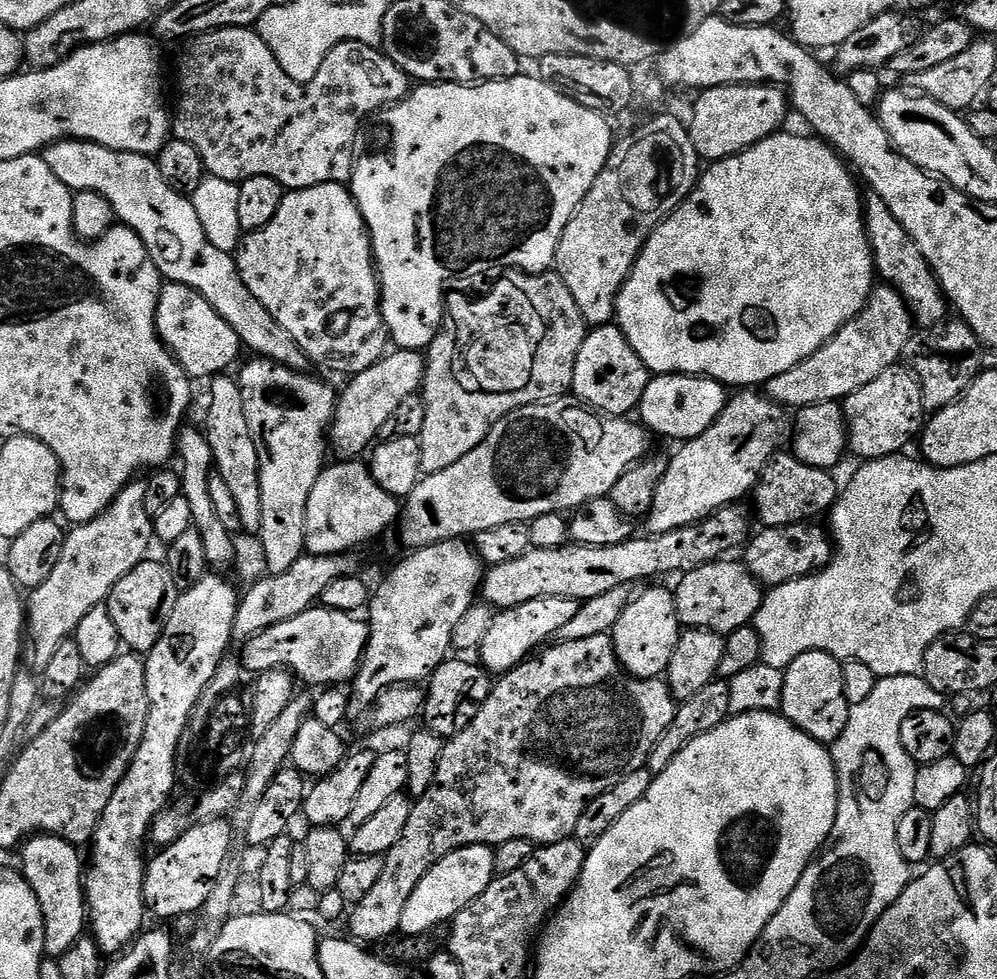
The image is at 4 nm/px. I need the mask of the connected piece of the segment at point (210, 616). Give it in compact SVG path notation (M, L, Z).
M205 574L193 588L181 591L178 602L174 606L174 614L170 614L170 622L162 630L162 638L146 654L144 673L146 674L146 698L148 699L148 717L146 718L146 734L142 734L142 742L138 742L138 750L114 794L110 794L110 802L106 802L106 810L102 810L102 818L98 822L95 834L90 841L92 848L92 865L89 863L84 878L84 898L88 906L88 922L91 939L95 940L105 957L115 958L145 931L144 916L144 840L149 839L152 823L162 814L173 799L172 791L176 788L176 755L180 752L180 743L184 740L184 731L189 731L192 717L196 715L196 707L210 686L210 678L218 670L218 666L229 655L228 647L234 644L232 631L236 608L240 604L241 593L224 576Z

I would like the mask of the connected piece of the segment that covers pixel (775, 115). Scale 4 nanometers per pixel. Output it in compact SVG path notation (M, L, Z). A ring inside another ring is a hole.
M727 84L721 88L706 88L699 93L692 108L690 131L696 152L701 161L715 162L737 156L750 146L762 142L767 136L774 136L785 127L784 119L790 113L790 100L783 88L771 84Z

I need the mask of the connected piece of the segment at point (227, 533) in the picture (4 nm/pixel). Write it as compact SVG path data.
M191 426L185 427L180 433L180 439L178 441L178 460L180 456L179 467L182 469L180 472L180 481L182 482L182 494L186 498L186 502L190 502L190 514L192 515L192 526L198 530L198 534L202 534L202 547L206 549L206 558L208 559L209 565L216 566L216 564L232 564L235 561L235 542L233 540L234 534L230 530L226 530L226 526L222 526L222 518L218 518L218 513L214 510L214 502L210 499L210 478L214 474L214 461L212 458L212 447L208 441L207 435L203 431L200 432L196 428L191 428Z

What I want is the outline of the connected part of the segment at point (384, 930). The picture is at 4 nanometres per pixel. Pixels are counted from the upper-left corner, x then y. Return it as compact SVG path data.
M611 635L560 640L545 647L539 654L533 655L518 667L503 673L493 683L491 694L486 698L482 710L478 710L478 718L474 718L474 722L470 722L470 726L466 726L466 730L462 730L445 743L442 758L438 762L438 774L434 774L434 782L430 786L430 790L426 790L426 794L413 803L410 822L406 822L406 830L402 830L402 838L384 857L382 874L378 877L378 883L371 888L370 894L366 894L366 898L362 898L362 902L358 902L351 909L350 915L347 917L346 925L348 924L349 930L352 931L349 932L351 939L357 942L368 942L364 940L384 942L397 935L400 932L402 910L406 906L410 894L414 894L414 886L418 886L418 882L422 882L424 875L439 860L446 858L446 854L450 854L454 850L479 844L495 846L502 842L514 842L515 840L529 840L534 846L543 846L575 837L578 818L582 818L582 810L586 810L586 806L590 806L590 802L594 802L594 798L598 798L598 794L606 794L606 790L610 790L610 786L618 786L618 782L622 782L622 778L626 778L626 774L634 774L634 770L647 765L654 746L658 746L662 734L666 734L670 722L674 722L677 707L678 701L673 698L672 692L663 679L639 680L636 676L628 675L628 671L620 664L620 659L616 656Z

